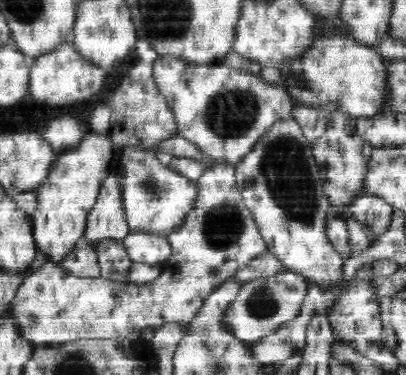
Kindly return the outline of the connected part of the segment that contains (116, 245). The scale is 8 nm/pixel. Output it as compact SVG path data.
M101 240L93 246L98 254L100 277L107 280L126 282L127 272L131 268L132 260L126 253L122 240Z

